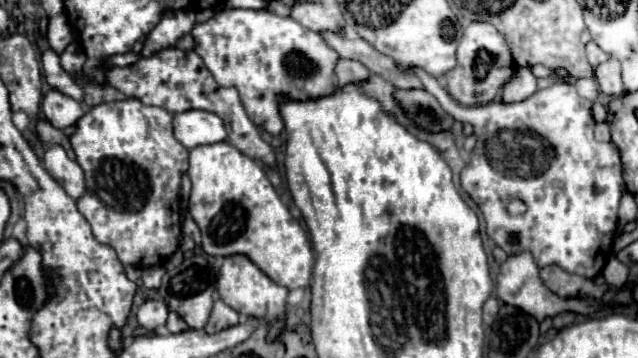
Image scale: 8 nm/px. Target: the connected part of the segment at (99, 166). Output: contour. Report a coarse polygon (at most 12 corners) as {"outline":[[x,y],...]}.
{"outline":[[100,103],[70,137],[78,211],[124,265],[180,243],[172,113]]}

